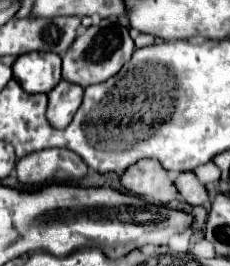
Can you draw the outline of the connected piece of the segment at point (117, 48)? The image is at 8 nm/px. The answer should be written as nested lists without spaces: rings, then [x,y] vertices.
[[[102,19],[98,27],[92,25],[82,35],[78,35],[76,41],[70,45],[70,49],[62,55],[62,79],[76,83],[80,87],[102,83],[114,77],[122,69],[122,65],[130,61],[132,53],[134,53],[134,41],[128,35],[128,29],[114,19]]]

